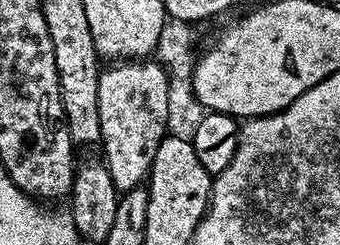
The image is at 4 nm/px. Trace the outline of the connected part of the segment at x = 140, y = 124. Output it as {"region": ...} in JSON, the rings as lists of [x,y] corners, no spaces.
{"region":[[[119,61],[100,70],[97,109],[101,113],[102,162],[107,164],[113,185],[124,193],[150,176],[157,145],[168,136],[169,81],[158,61]]]}

